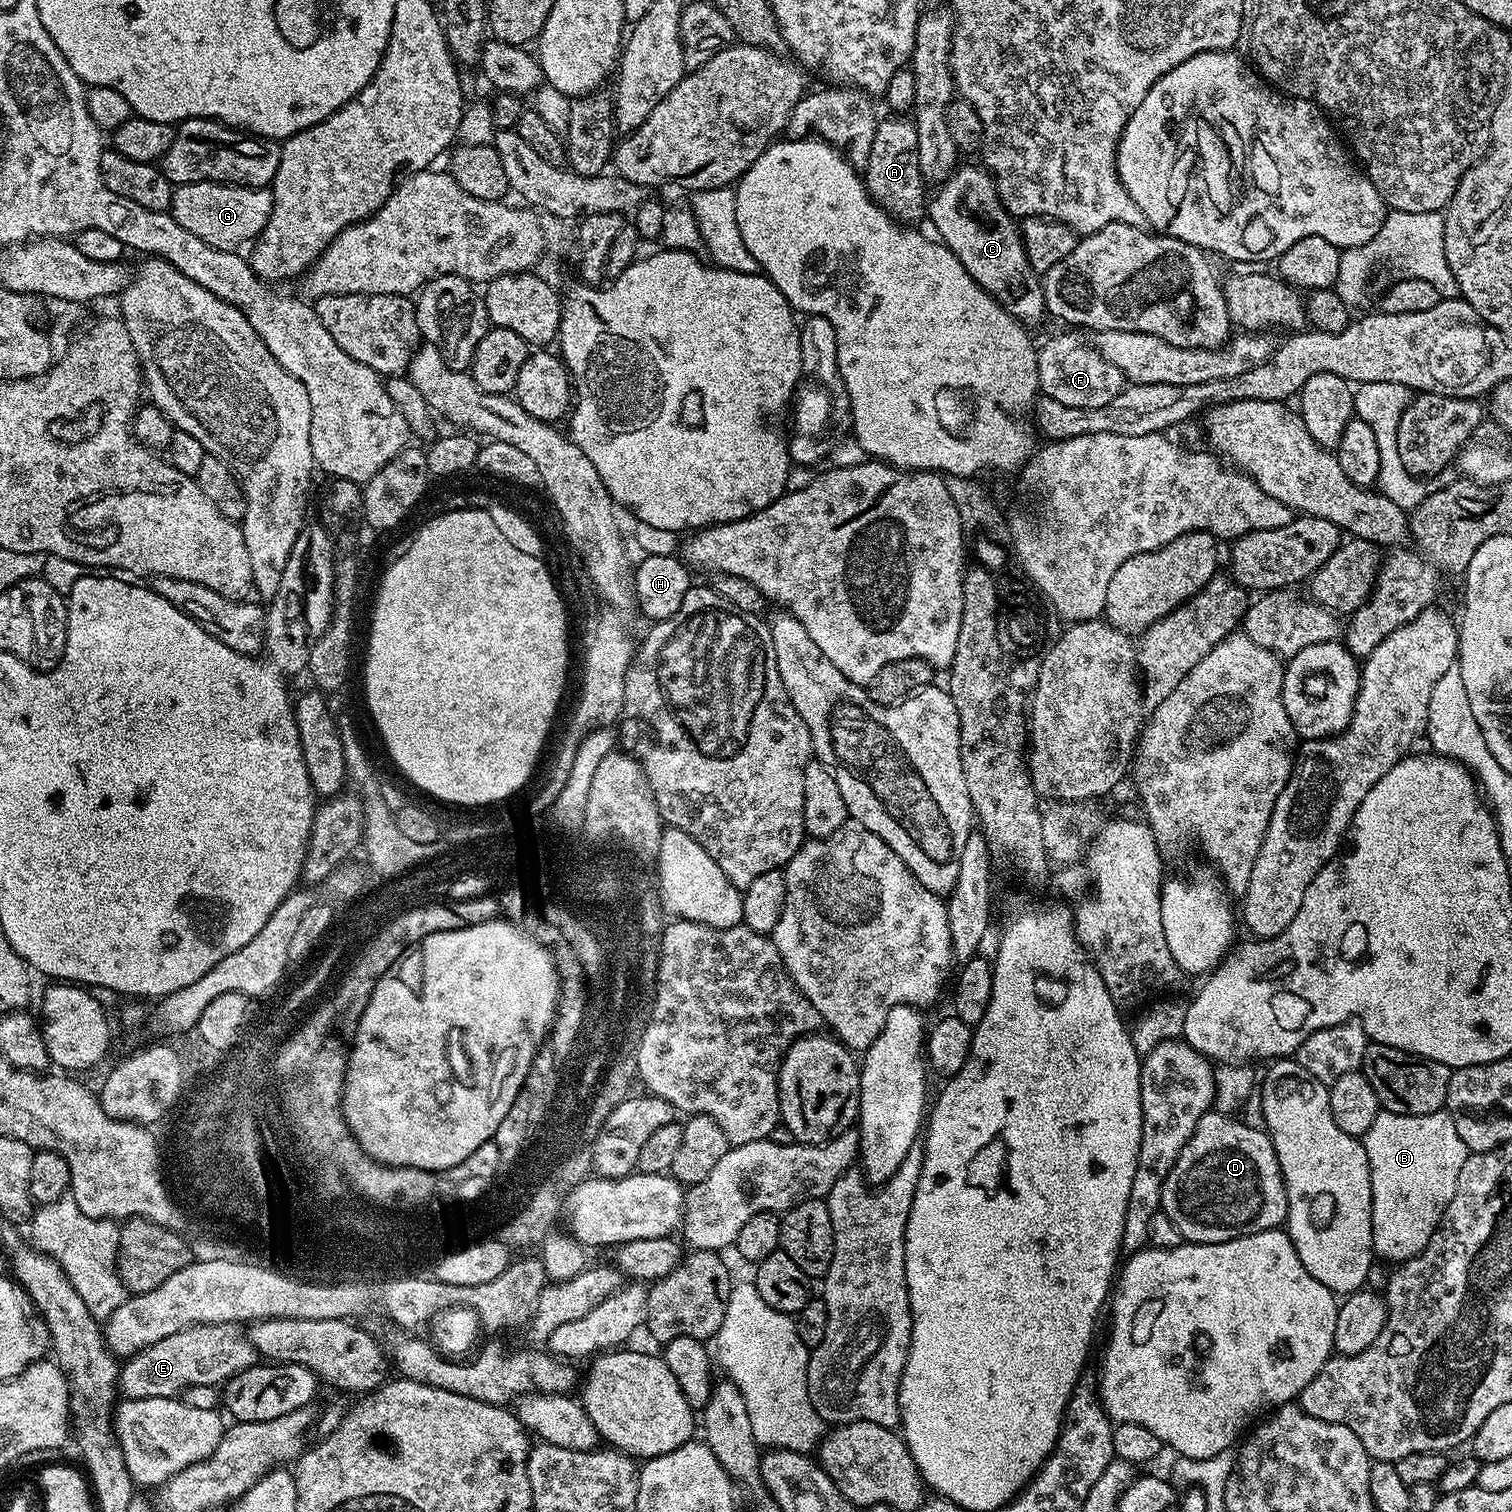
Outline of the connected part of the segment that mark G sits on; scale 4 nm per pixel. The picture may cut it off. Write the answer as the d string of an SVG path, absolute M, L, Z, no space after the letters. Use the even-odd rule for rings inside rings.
M207 180L197 184L179 185L172 193L170 214L176 219L178 226L183 226L186 230L190 230L190 234L202 238L202 242L206 242L206 246L214 246L218 250L234 252L243 249L244 243L247 245L249 242L255 241L256 237L260 235L260 231L266 226L271 209L271 187L244 188L241 184L215 184Z

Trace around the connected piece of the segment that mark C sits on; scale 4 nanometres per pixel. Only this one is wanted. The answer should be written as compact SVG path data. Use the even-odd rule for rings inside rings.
M961 163L959 167L955 169L950 177L939 185L935 190L936 193L931 193L930 199L926 204L926 216L927 219L932 219L932 224L936 227L936 232L939 239L954 253L958 258L958 262L962 262L962 266L966 266L966 270L974 278L974 282L978 282L982 287L987 290L988 293L996 299L998 304L1001 304L1003 308L1010 313L1011 316L1016 317L1017 320L1023 322L1025 325L1032 326L1035 320L1045 319L1046 309L1044 307L1044 285L1042 283L1041 277L1033 273L1032 268L1028 265L1028 255L1024 249L1024 240L1020 237L1020 224L1013 218L1013 216L1008 213L1006 206L1000 200L1000 195L996 189L996 182L992 179L992 173L988 171L987 168L981 166L979 163L976 164L964 164Z

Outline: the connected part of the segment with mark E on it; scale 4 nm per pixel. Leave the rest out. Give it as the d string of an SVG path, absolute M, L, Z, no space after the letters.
M218 1323L218 1324L196 1324L194 1326L188 1326L184 1328L182 1331L178 1331L174 1334L170 1334L170 1336L166 1336L166 1338L162 1338L162 1340L150 1345L149 1347L139 1351L132 1357L129 1357L122 1365L120 1370L120 1382L118 1385L119 1391L127 1398L131 1400L136 1399L146 1399L146 1398L154 1398L154 1397L168 1397L173 1398L181 1395L186 1388L190 1386L204 1386L204 1385L212 1385L212 1386L220 1386L224 1383L227 1383L232 1379L233 1376L236 1376L244 1369L248 1369L255 1365L260 1358L258 1351L253 1348L249 1337L244 1333L242 1334L241 1330L243 1330L237 1323Z

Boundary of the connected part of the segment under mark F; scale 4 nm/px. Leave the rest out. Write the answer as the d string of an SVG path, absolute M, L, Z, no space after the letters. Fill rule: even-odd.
M1052 336L1044 345L1041 343L1036 365L1040 375L1039 391L1065 406L1094 409L1105 406L1126 385L1122 370L1102 358L1087 339L1079 340L1076 336Z

